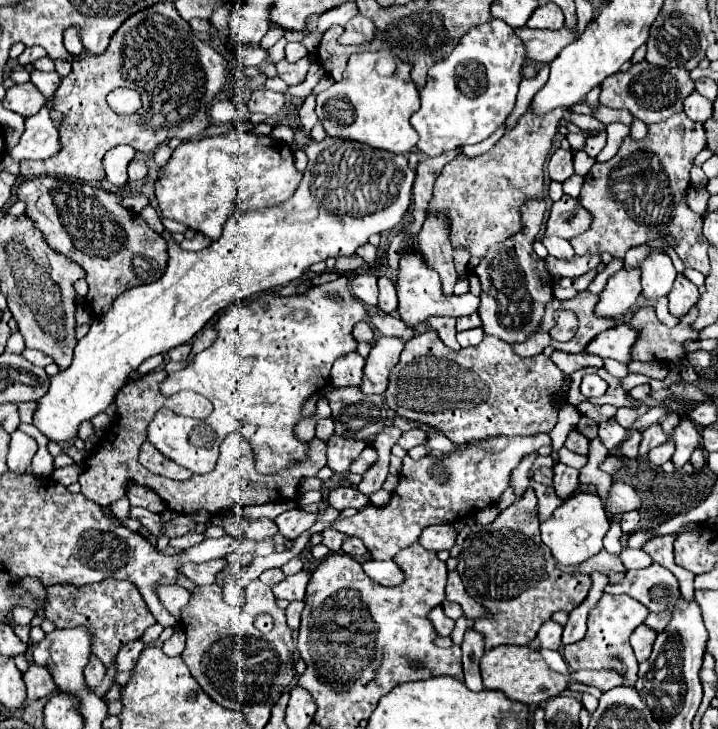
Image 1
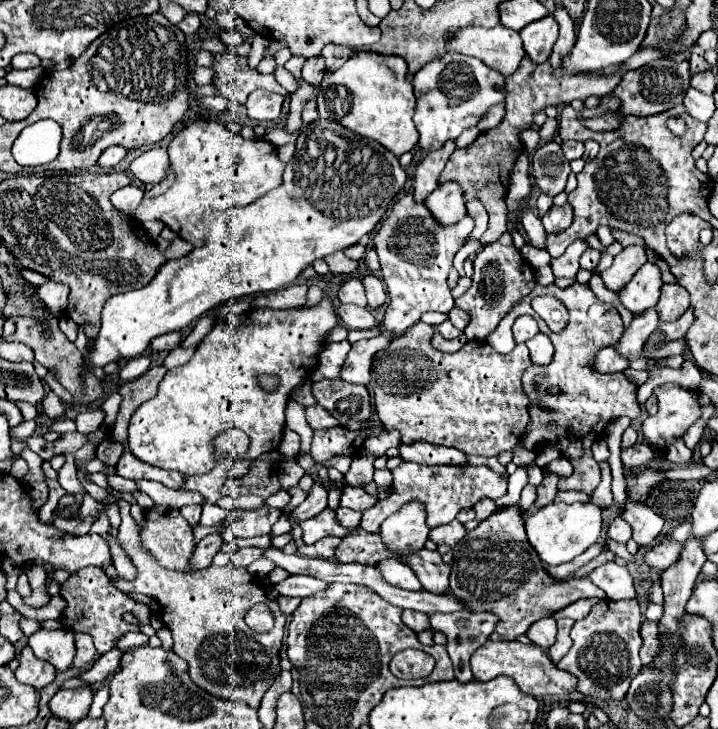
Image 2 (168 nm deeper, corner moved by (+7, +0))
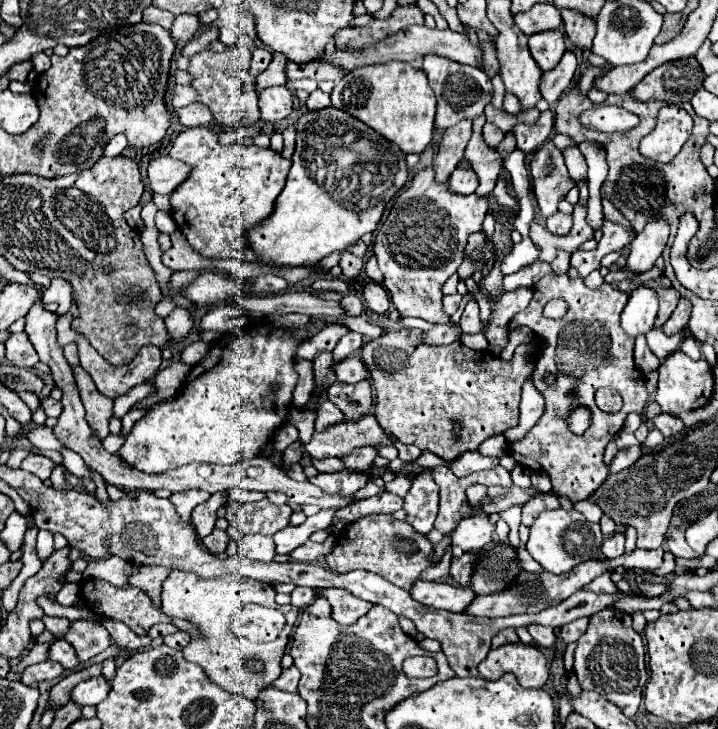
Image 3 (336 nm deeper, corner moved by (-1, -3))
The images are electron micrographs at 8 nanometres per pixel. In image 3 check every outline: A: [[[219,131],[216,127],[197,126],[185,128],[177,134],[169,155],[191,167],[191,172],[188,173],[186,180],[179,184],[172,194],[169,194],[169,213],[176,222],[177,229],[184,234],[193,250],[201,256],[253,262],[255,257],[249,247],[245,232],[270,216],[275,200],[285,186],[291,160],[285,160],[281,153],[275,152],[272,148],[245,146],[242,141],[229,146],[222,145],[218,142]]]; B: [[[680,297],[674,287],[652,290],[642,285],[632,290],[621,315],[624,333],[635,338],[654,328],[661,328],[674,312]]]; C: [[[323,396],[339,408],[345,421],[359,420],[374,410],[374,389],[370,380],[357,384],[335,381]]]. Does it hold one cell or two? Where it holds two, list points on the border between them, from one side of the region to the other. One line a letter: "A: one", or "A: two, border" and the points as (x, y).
A: one
B: two, border (655, 290), (658, 296), (658, 308), (654, 327)
C: one

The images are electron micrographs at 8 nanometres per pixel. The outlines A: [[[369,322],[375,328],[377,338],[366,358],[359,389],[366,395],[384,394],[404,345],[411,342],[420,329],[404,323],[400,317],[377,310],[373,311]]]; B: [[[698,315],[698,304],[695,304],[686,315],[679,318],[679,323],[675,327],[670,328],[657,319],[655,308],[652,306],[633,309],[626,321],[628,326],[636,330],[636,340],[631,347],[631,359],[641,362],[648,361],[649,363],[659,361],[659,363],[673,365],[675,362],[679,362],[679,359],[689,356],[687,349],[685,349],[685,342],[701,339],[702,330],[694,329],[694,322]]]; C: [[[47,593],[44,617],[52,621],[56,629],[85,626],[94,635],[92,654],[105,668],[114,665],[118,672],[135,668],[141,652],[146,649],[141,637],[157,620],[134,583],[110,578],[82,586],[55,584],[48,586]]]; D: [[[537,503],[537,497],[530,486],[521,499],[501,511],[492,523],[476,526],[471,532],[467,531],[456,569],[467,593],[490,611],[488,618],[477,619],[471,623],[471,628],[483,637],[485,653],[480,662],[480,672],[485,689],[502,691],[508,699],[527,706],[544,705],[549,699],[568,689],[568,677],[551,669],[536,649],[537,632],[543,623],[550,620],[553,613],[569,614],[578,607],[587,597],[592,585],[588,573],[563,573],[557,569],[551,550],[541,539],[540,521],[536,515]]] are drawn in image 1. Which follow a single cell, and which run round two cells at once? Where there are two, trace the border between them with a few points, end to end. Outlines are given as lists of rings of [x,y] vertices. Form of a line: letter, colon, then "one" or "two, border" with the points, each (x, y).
A: two, border (377, 335), (398, 337), (405, 342)
B: one
C: two, border (140, 640), (127, 642), (116, 654), (114, 664)
D: two, border (534, 645), (498, 644), (485, 652)

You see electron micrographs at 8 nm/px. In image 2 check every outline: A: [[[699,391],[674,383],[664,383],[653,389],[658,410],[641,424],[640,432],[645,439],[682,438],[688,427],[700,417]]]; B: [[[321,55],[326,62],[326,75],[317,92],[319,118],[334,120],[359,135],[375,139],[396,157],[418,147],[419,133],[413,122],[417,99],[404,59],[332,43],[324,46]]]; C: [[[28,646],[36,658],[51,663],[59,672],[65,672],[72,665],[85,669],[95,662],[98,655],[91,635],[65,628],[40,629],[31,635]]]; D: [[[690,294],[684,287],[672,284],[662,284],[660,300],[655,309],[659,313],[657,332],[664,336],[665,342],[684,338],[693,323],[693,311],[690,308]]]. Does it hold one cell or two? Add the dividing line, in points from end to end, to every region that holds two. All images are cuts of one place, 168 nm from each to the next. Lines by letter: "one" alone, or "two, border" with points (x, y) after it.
A: one
B: two, border (356, 49), (341, 66), (326, 73)
C: two, border (74, 632), (75, 655), (72, 660), (73, 664)
D: two, border (688, 310), (674, 320), (660, 322)

